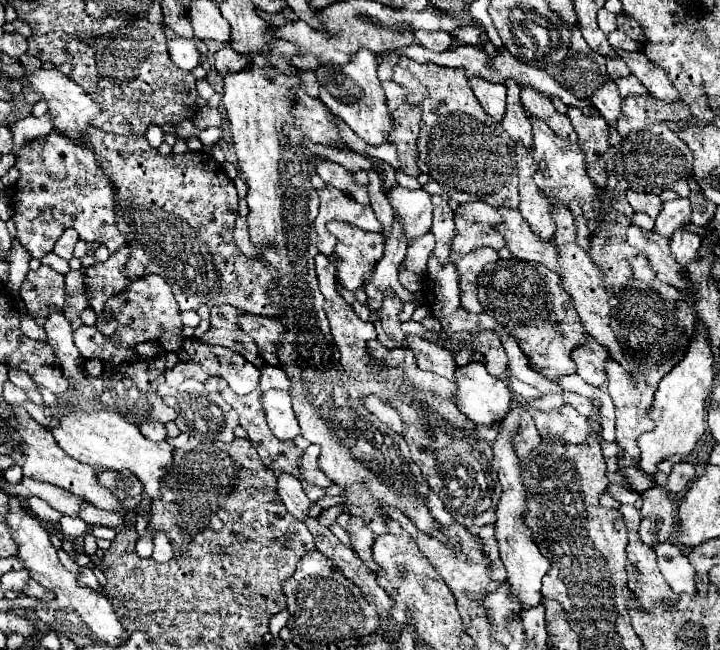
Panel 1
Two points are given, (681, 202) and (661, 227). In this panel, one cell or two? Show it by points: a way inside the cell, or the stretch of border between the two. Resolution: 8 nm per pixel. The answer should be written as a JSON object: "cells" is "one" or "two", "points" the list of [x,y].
{"cells":"one","points":[[661,224]]}

